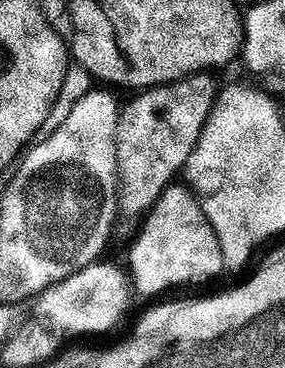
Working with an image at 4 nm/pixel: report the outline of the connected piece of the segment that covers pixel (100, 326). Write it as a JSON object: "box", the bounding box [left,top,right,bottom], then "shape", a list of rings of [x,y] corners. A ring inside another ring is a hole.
{"box":[44,260,130,336],"shape":[[[105,260],[76,271],[60,283],[46,288],[44,301],[50,311],[49,325],[59,336],[78,336],[80,334],[100,334],[112,329],[128,308],[130,286],[125,271]]]}

